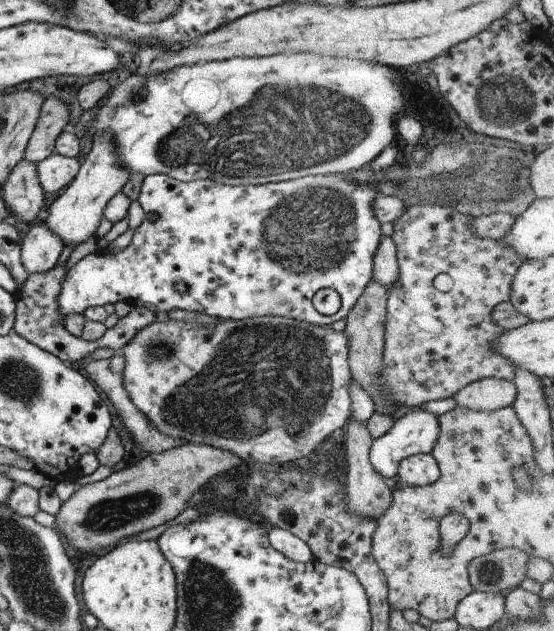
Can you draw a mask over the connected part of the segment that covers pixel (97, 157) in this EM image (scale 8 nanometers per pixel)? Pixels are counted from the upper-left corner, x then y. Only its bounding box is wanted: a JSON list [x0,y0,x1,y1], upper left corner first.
[46,134,129,248]

